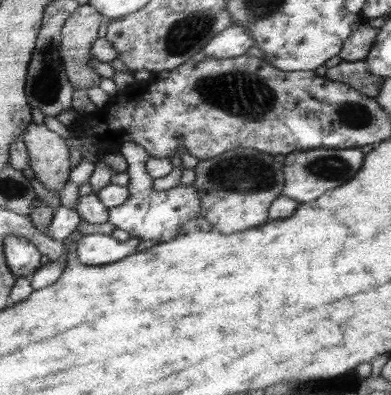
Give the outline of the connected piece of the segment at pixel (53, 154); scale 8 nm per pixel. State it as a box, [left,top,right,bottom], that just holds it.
[20,122,69,192]

